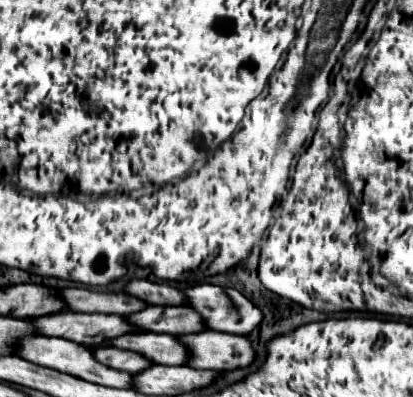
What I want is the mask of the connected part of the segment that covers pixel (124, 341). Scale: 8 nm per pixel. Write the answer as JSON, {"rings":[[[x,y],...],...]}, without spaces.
{"rings":[[[149,331],[125,333],[121,337],[107,339],[101,343],[101,347],[107,347],[107,345],[135,351],[147,357],[149,361],[161,363],[161,365],[185,365],[183,357],[187,357],[183,353],[183,345],[179,345],[179,341],[175,341],[175,337],[167,333],[149,333]]]}

